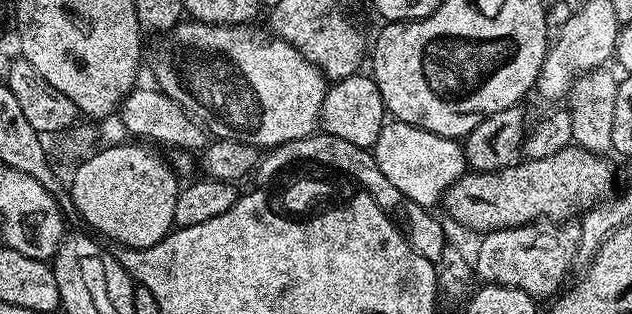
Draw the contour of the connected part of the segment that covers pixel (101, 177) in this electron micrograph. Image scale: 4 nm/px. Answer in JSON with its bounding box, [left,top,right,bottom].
[70,142,181,247]

